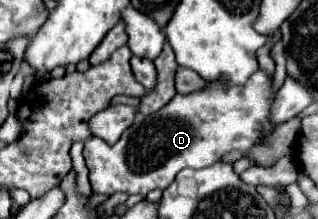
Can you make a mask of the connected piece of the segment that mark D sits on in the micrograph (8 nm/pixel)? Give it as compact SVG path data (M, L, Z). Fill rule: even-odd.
M257 70L247 84L243 86L229 86L225 78L207 84L207 88L191 92L191 94L177 94L167 106L163 106L153 116L137 118L115 144L105 144L101 138L91 138L85 142L85 162L89 168L89 180L95 194L111 196L115 192L127 194L147 194L155 188L167 188L179 170L183 168L207 168L221 160L227 152L239 150L247 158L251 148L263 140L263 136L271 134L271 106L273 106L275 90L273 90L273 76L263 70Z

